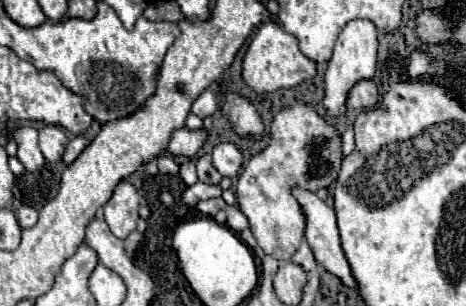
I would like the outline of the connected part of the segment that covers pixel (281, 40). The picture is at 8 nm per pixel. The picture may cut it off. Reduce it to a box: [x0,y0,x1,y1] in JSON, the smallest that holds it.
[243,22,317,92]

